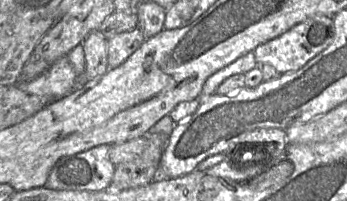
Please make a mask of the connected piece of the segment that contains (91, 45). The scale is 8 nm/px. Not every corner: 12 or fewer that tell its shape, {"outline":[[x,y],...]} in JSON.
{"outline":[[99,30],[82,42],[85,71],[75,89],[108,70],[108,40]]}

